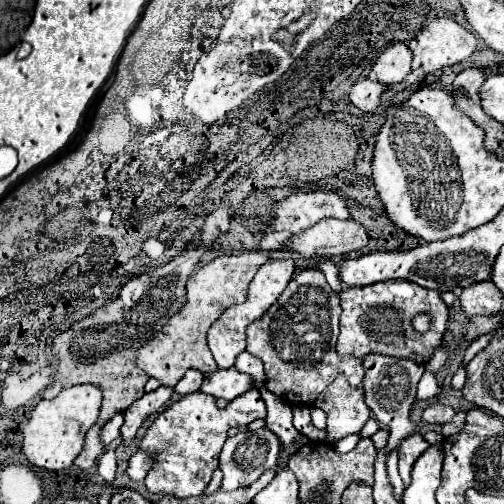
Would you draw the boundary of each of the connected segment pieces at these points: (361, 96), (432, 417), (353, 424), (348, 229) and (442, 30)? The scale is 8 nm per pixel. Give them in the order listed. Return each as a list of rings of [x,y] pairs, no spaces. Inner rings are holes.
[[[361,79],[361,81],[357,81],[357,83],[353,85],[349,99],[351,99],[351,103],[353,103],[355,107],[359,107],[361,111],[371,113],[371,111],[377,109],[381,93],[383,93],[383,85],[381,85],[381,83],[371,81],[371,79]]]
[[[431,404],[429,407],[423,409],[423,421],[427,423],[447,423],[451,421],[455,415],[453,407],[447,407],[447,405],[442,404]]]
[[[343,374],[335,378],[313,405],[327,415],[325,443],[329,445],[335,445],[347,435],[359,434],[371,417],[363,399],[363,389],[351,387]]]
[[[321,219],[311,229],[291,237],[289,247],[303,257],[331,257],[347,255],[367,245],[367,233],[361,223],[353,219]]]
[[[443,17],[423,27],[407,45],[421,59],[423,71],[433,73],[469,59],[477,49],[477,39],[457,21]]]

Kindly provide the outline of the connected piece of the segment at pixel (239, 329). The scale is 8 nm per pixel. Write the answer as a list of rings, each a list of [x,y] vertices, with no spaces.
[[[269,259],[265,265],[261,265],[255,279],[251,281],[247,301],[241,303],[241,305],[225,309],[225,313],[221,313],[221,317],[209,327],[207,343],[209,343],[209,349],[215,357],[215,361],[217,361],[217,367],[227,369],[229,365],[235,363],[237,355],[245,351],[245,329],[253,321],[257,321],[277,301],[277,297],[283,293],[285,285],[291,281],[293,271],[295,271],[295,261],[293,259]]]

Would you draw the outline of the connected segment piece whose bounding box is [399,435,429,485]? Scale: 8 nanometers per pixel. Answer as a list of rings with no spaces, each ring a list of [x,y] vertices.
[[[409,435],[399,445],[399,475],[405,485],[411,481],[411,467],[413,463],[429,449],[429,443],[423,439],[423,435]]]

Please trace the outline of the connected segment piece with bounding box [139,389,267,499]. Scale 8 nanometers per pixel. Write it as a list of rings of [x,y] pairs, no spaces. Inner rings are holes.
[[[249,389],[241,397],[233,399],[225,409],[219,409],[215,397],[201,391],[189,393],[167,407],[147,427],[139,441],[139,451],[153,459],[151,469],[145,475],[145,487],[157,495],[173,495],[177,499],[201,495],[219,467],[219,453],[231,427],[247,427],[255,419],[265,419],[265,401],[257,389]]]

